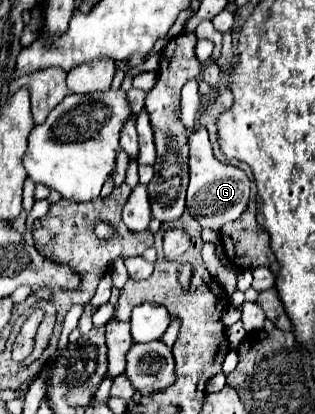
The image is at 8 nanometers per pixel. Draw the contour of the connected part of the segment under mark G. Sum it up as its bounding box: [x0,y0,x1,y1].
[186,128,250,230]

